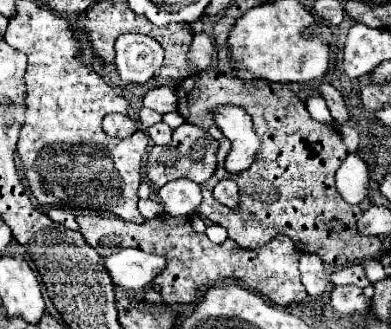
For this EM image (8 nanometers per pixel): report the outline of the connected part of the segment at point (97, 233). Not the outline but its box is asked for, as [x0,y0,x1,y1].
[77,215,307,305]

